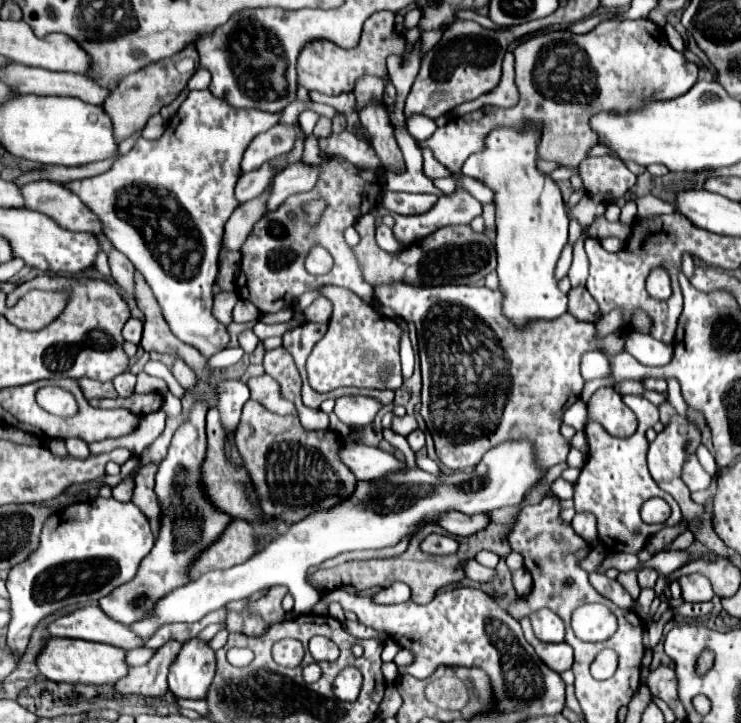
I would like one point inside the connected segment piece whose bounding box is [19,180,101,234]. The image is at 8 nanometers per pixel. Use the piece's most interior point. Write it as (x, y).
(49, 198)

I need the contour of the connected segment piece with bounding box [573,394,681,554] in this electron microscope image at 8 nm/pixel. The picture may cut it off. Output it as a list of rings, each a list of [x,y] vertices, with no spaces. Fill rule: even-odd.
[[[625,394],[623,402],[637,414],[639,426],[637,426],[635,434],[631,434],[629,438],[611,436],[611,434],[607,434],[607,430],[598,425],[598,422],[592,421],[588,416],[584,431],[589,450],[583,470],[577,478],[577,482],[573,484],[573,490],[575,490],[573,500],[575,500],[577,512],[587,510],[597,516],[599,540],[607,548],[611,548],[615,552],[633,552],[635,554],[637,550],[641,550],[647,544],[651,534],[659,532],[665,526],[675,526],[681,520],[681,512],[677,508],[677,502],[655,484],[655,480],[651,478],[651,474],[647,470],[647,462],[645,462],[645,454],[647,454],[645,430],[651,428],[659,420],[657,406],[637,394]],[[595,468],[599,468],[599,470],[595,470]],[[653,496],[667,500],[667,504],[671,506],[671,516],[663,524],[647,524],[639,516],[643,502]]]

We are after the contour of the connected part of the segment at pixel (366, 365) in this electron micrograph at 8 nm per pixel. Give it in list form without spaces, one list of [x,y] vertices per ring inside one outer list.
[[[325,286],[325,298],[333,304],[327,334],[313,347],[307,358],[307,378],[313,390],[331,392],[339,386],[387,388],[397,390],[403,384],[399,362],[401,328],[395,320],[381,316],[357,294],[339,286]]]

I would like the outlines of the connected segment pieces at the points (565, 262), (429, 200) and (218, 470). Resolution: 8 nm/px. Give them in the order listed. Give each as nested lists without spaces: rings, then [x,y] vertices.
[[[565,246],[563,248],[563,252],[561,252],[561,258],[559,258],[559,262],[557,262],[557,268],[555,268],[555,278],[559,280],[559,278],[563,278],[563,276],[567,276],[567,272],[569,272],[569,266],[571,266],[571,246]]]
[[[383,190],[379,202],[397,212],[397,214],[423,214],[427,212],[427,208],[431,208],[435,204],[437,196],[433,194],[409,194],[409,192],[389,192]]]
[[[211,408],[207,412],[207,454],[205,460],[201,464],[201,482],[203,482],[203,494],[207,496],[207,500],[211,502],[213,508],[217,508],[219,512],[225,512],[229,516],[243,516],[249,522],[257,522],[257,516],[263,516],[261,510],[257,510],[243,494],[241,488],[241,480],[247,482],[247,474],[243,470],[235,470],[227,458],[225,458],[225,432],[219,420],[219,412],[215,412],[215,408]]]

